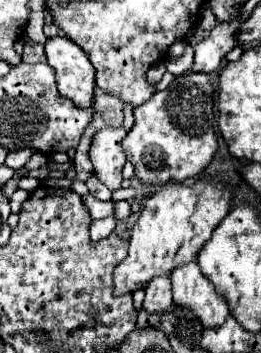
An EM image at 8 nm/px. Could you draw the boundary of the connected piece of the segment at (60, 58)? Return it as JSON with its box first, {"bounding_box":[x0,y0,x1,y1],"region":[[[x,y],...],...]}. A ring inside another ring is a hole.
{"bounding_box":[45,35,95,107],"region":[[[65,35],[47,39],[45,43],[47,63],[55,69],[57,89],[63,97],[71,99],[77,107],[93,105],[95,69],[83,49]]]}

